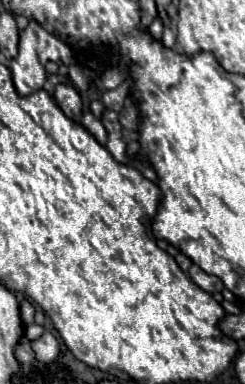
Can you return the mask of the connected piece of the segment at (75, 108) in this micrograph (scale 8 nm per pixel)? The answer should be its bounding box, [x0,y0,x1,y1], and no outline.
[54,83,82,121]

